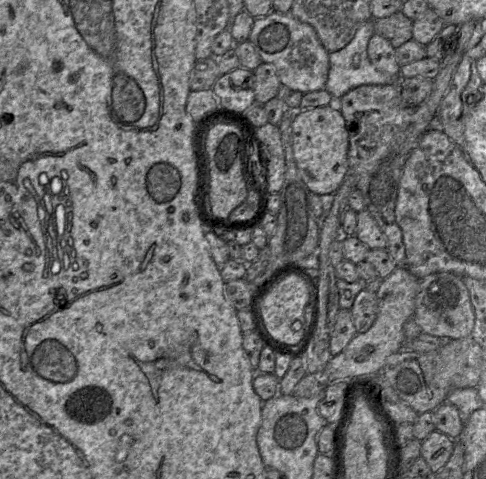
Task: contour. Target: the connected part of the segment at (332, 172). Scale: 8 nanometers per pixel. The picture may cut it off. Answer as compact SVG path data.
M336 103L298 109L291 122L293 157L298 174L308 190L316 195L334 194L348 171L348 131Z

